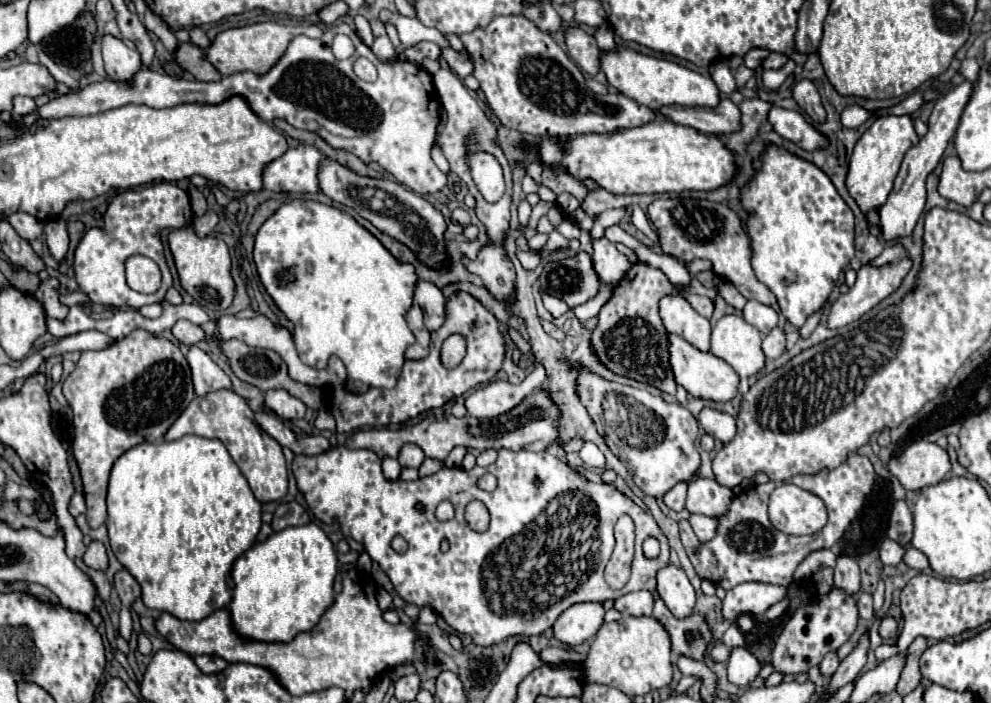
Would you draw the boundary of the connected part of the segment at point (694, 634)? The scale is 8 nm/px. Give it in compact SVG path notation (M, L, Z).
M656 597L654 619L658 623L662 623L664 629L668 631L670 641L672 641L672 651L676 655L704 659L706 649L712 645L714 639L710 635L706 621L700 615L698 615L698 623L680 623L676 617L672 617L672 613L664 605L664 601L660 597Z

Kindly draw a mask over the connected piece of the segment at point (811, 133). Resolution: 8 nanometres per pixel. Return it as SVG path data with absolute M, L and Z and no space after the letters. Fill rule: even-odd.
M772 105L768 111L768 121L780 137L790 139L804 151L812 151L818 149L820 145L828 145L826 137L822 137L798 111Z

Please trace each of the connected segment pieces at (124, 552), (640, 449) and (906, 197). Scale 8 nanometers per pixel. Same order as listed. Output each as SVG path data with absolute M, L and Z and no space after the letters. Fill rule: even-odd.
M184 435L182 439L176 441L160 441L160 443L140 443L130 447L124 455L120 455L110 471L110 483L108 483L108 535L110 535L110 545L114 555L118 557L118 561L136 577L136 581L142 587L142 601L146 603L146 607L150 609L158 609L158 611L168 611L174 617L180 617L184 621L200 621L204 617L208 617L210 613L214 613L216 609L222 609L226 605L230 605L232 595L234 595L234 581L232 581L232 563L244 553L248 551L254 541L256 535L260 531L262 519L262 505L254 499L246 477L242 475L242 471L238 469L238 465L232 461L228 449L224 447L224 443L220 439L206 439L206 437L198 437L198 435Z
M582 371L578 379L578 395L582 403L586 405L598 433L604 437L608 449L624 463L624 467L634 477L634 483L652 497L662 497L666 491L670 491L680 481L690 481L698 469L700 469L700 453L696 449L696 437L698 437L698 421L696 417L682 407L680 403L668 403L658 395L652 395L642 389L610 383L606 379L600 379L598 375L592 375L590 371ZM608 393L616 393L622 397L628 397L632 405L632 421L634 421L634 433L638 435L626 435L620 437L614 427L608 427L604 419L602 401ZM638 419L638 423L636 423ZM646 419L646 423L644 423Z
M962 81L960 85L956 85L954 89L950 89L946 95L942 95L930 115L928 121L928 133L920 139L920 143L916 147L912 147L906 157L904 163L900 167L900 173L894 181L894 189L888 195L888 201L880 207L880 229L882 229L882 239L890 241L890 239L898 239L898 237L906 237L912 233L918 217L924 211L924 203L926 203L926 177L928 173L934 171L934 167L940 163L942 153L948 145L948 141L952 139L952 135L956 133L956 127L960 123L960 115L972 95L974 83L972 81Z

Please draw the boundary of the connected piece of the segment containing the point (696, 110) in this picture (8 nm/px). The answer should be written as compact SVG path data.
M722 99L716 107L662 107L658 113L668 113L670 121L712 135L730 135L742 127L740 109L730 99Z

